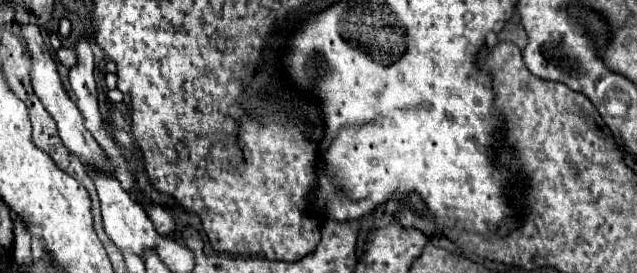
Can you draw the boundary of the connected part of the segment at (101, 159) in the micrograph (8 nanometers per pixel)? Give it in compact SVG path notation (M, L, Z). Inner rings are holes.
M25 23L25 25L21 25L21 37L25 39L27 49L29 49L29 53L31 53L31 63L33 63L33 67L31 67L31 85L33 85L33 91L35 91L37 97L41 99L43 107L47 109L47 113L55 119L57 129L59 129L59 137L63 139L65 147L67 147L73 155L81 157L85 163L97 165L99 169L105 167L107 157L103 155L101 147L95 143L93 135L89 135L89 131L85 129L85 125L83 125L83 115L79 113L77 105L71 101L71 97L69 97L67 91L63 89L63 83L61 83L61 79L59 79L57 65L55 65L55 61L53 61L49 49L45 47L41 29L39 29L35 23Z

